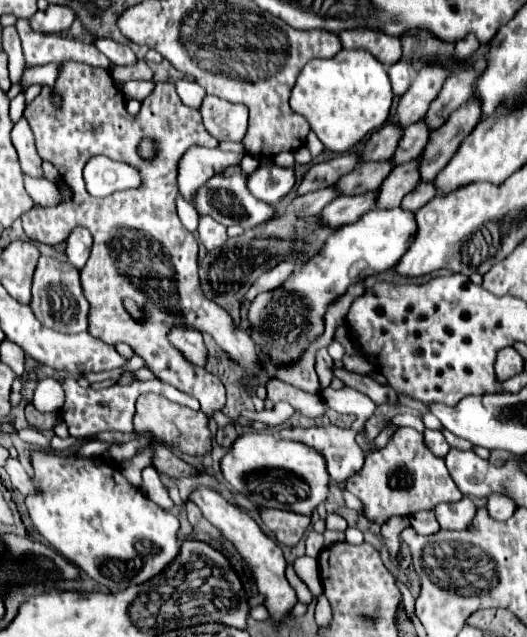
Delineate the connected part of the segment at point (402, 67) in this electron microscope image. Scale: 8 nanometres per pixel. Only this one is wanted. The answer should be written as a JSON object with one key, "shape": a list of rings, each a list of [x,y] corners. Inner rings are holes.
{"shape":[[[402,59],[402,61],[394,63],[394,65],[388,69],[388,75],[390,75],[390,81],[392,81],[392,87],[394,87],[396,97],[402,97],[402,95],[408,91],[410,83],[412,83],[410,67],[412,67],[412,65],[410,65],[406,59]]]}

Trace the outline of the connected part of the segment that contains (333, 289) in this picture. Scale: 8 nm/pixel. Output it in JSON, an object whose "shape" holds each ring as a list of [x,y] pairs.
{"shape":[[[394,207],[394,209],[372,209],[366,215],[362,215],[356,223],[348,223],[344,227],[340,227],[324,245],[322,255],[312,257],[308,263],[302,265],[300,271],[296,271],[280,289],[270,291],[270,293],[262,293],[252,301],[248,319],[254,325],[254,333],[252,339],[256,341],[258,353],[270,355],[274,361],[294,361],[298,359],[306,347],[310,345],[310,341],[322,333],[324,323],[322,323],[322,315],[326,311],[326,307],[342,293],[346,293],[346,289],[356,283],[358,279],[364,279],[368,273],[376,275],[378,271],[386,271],[390,267],[394,267],[398,263],[398,259],[402,259],[402,255],[406,253],[406,247],[410,245],[410,239],[414,239],[414,213],[406,211],[402,207]]]}

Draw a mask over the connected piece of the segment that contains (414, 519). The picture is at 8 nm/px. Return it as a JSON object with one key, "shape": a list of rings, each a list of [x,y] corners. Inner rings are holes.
{"shape":[[[420,511],[410,517],[410,525],[416,529],[420,535],[434,535],[440,527],[438,521],[434,519],[434,511]]]}

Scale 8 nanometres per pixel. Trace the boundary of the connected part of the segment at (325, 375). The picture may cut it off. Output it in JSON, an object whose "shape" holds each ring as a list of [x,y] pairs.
{"shape":[[[322,349],[322,351],[316,353],[316,363],[314,365],[316,365],[316,373],[320,377],[322,389],[328,387],[330,379],[332,379],[332,359],[330,359],[330,355],[328,355],[326,349]]]}

